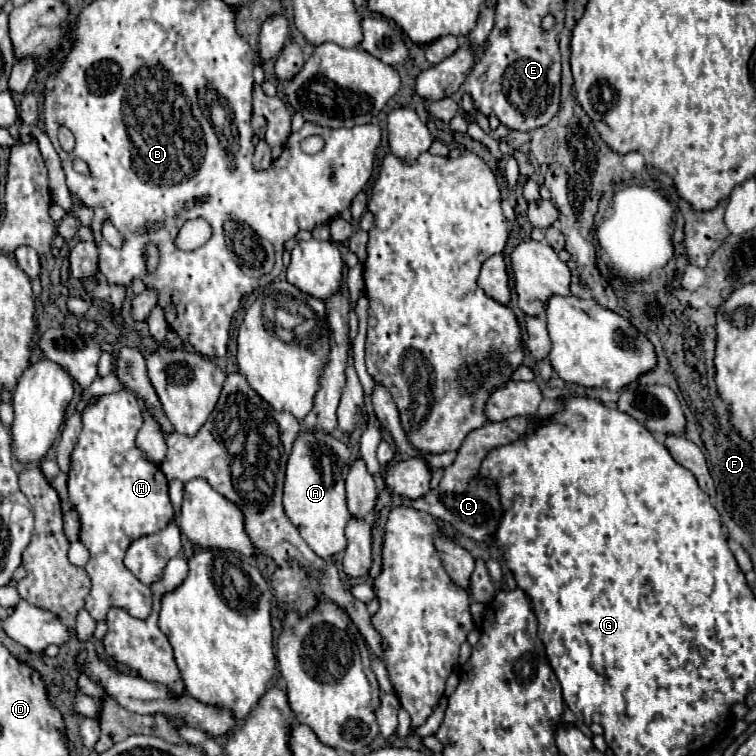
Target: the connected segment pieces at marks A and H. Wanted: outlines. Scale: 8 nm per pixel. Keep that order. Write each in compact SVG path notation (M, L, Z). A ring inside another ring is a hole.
M300 430L286 464L284 512L306 544L320 556L332 558L346 548L344 528L350 520L345 480L350 468L350 448L324 430Z
M118 390L98 396L94 404L82 410L82 430L72 450L68 494L80 516L80 540L90 550L86 572L92 578L92 590L86 598L86 610L96 622L106 620L112 606L126 610L134 618L148 618L152 592L126 570L122 558L132 540L164 530L174 518L166 476L156 464L148 462L134 444L140 426L142 412L132 392ZM114 454L124 456L124 466L112 464Z

